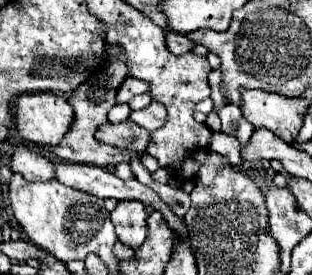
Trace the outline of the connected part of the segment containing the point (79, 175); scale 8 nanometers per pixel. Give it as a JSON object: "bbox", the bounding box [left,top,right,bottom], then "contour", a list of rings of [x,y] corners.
{"bbox":[55,162,187,238],"contour":[[[57,162],[55,168],[57,168],[57,178],[59,178],[61,184],[71,186],[71,188],[75,188],[75,190],[83,190],[85,194],[93,194],[93,196],[97,196],[97,198],[115,198],[115,200],[131,200],[131,198],[137,198],[137,200],[141,200],[145,206],[153,206],[155,210],[163,212],[163,216],[165,216],[169,228],[175,232],[175,236],[187,238],[185,222],[183,222],[181,218],[177,218],[177,216],[169,210],[169,206],[167,206],[151,188],[143,186],[139,180],[133,178],[133,180],[123,182],[123,180],[119,180],[115,174],[111,174],[111,172],[107,172],[105,168],[99,168],[99,166],[81,166],[81,164],[71,164],[71,162]]]}

